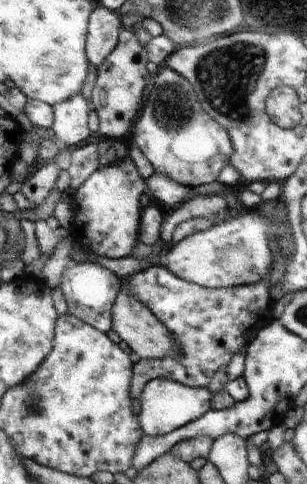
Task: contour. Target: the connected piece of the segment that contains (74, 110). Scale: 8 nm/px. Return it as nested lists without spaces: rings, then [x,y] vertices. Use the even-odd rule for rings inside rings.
[[[82,93],[55,106],[53,130],[63,146],[80,146],[92,136],[90,111],[88,100]]]

